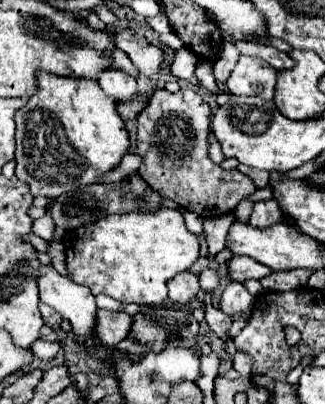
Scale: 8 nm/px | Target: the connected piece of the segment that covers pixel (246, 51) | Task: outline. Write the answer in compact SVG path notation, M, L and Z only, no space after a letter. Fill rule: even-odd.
M242 41L242 43L236 43L238 45L238 49L240 49L240 53L242 55L250 55L250 57L262 57L266 63L270 63L274 69L290 69L290 67L294 67L294 61L286 55L286 53L282 53L282 51L278 51L278 49L274 49L274 47L270 47L270 45L258 45L258 43L248 43L248 41Z

